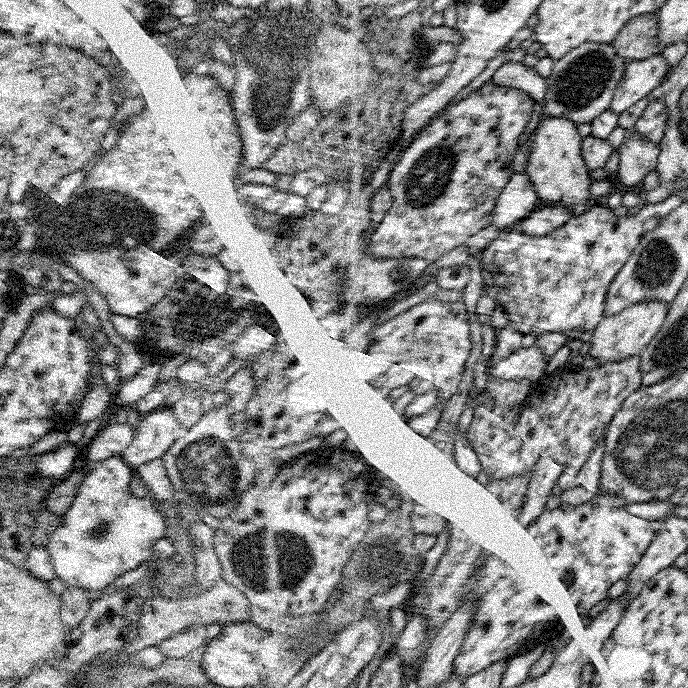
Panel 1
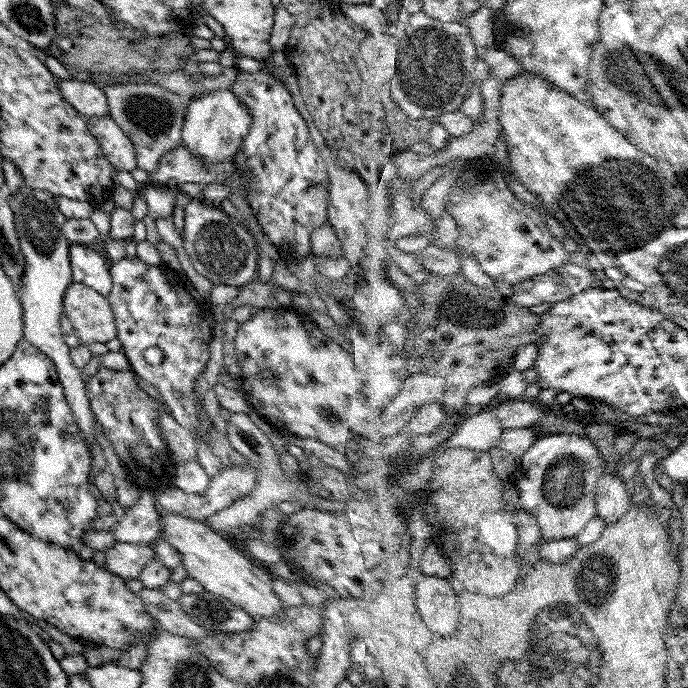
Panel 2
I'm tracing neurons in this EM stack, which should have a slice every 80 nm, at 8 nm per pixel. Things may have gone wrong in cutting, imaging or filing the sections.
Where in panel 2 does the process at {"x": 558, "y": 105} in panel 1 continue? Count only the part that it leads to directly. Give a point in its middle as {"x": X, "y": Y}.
{"x": 151, "y": 115}

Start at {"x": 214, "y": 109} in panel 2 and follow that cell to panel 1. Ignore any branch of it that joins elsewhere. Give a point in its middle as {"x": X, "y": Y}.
{"x": 558, "y": 174}

